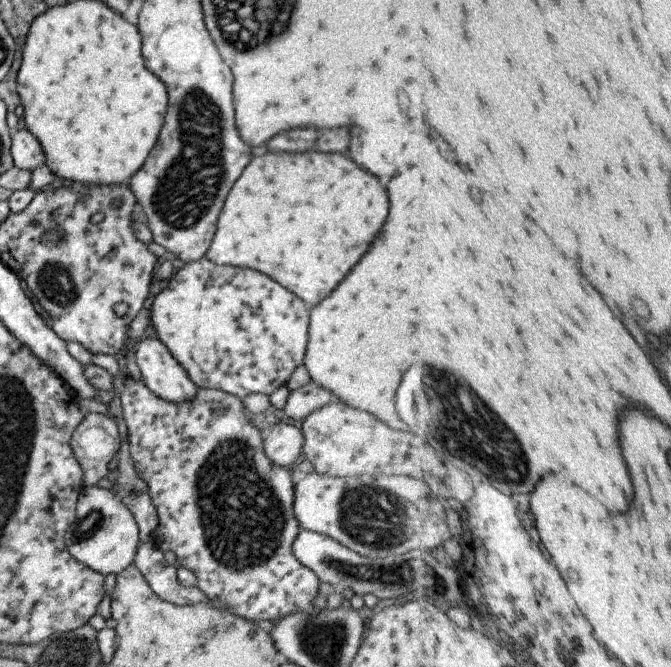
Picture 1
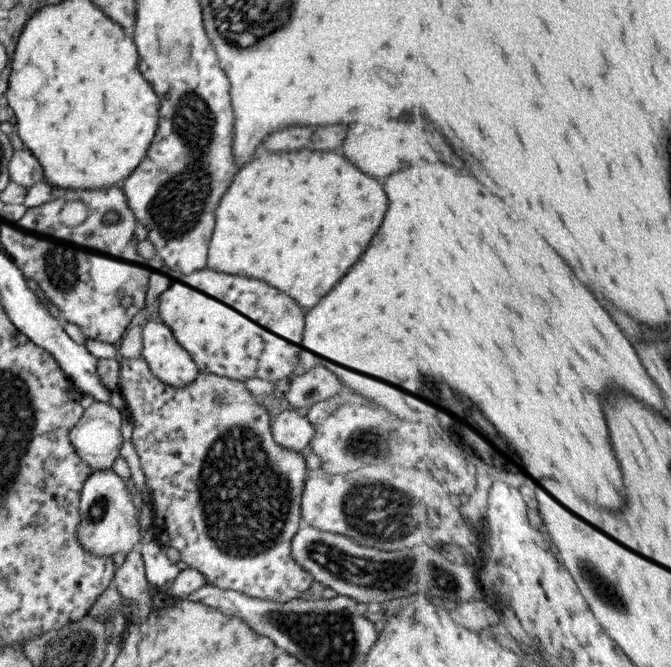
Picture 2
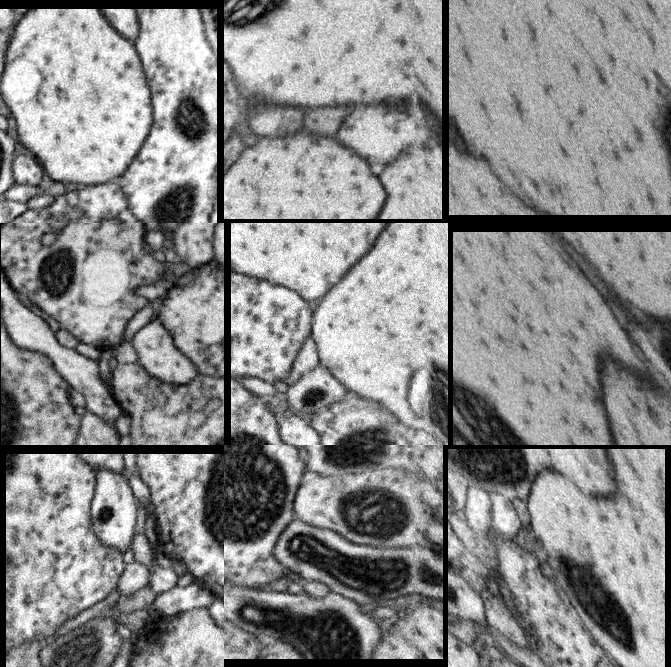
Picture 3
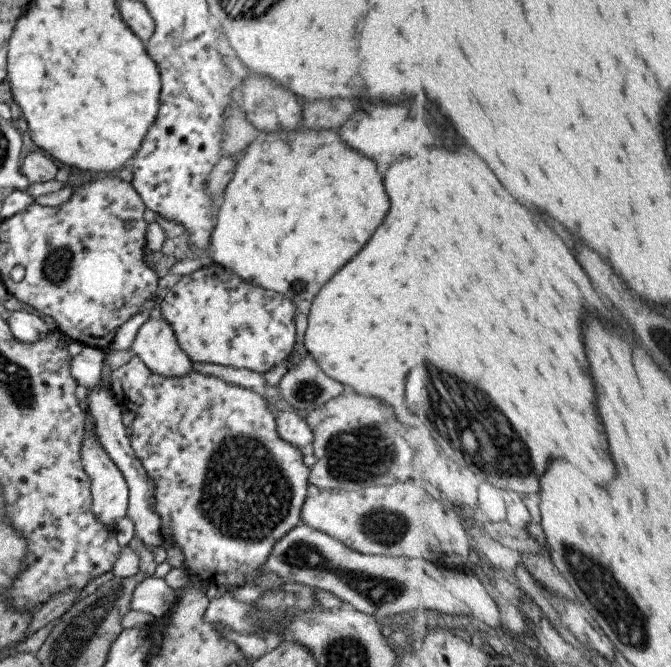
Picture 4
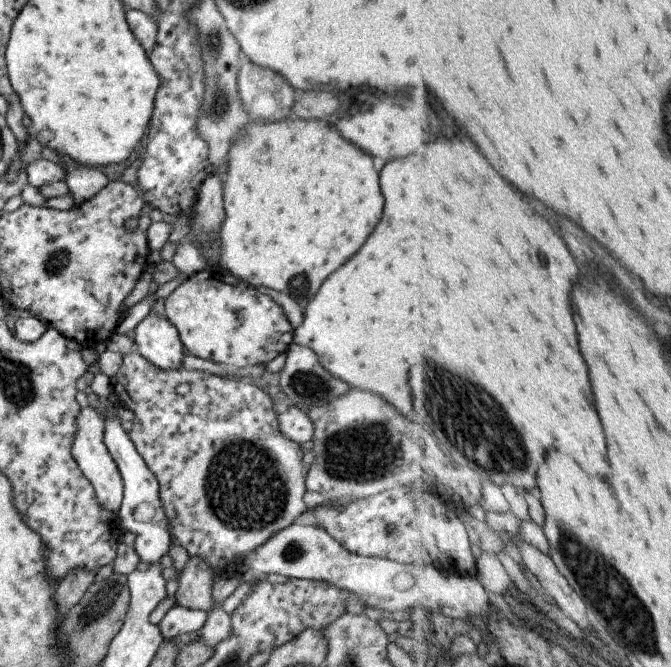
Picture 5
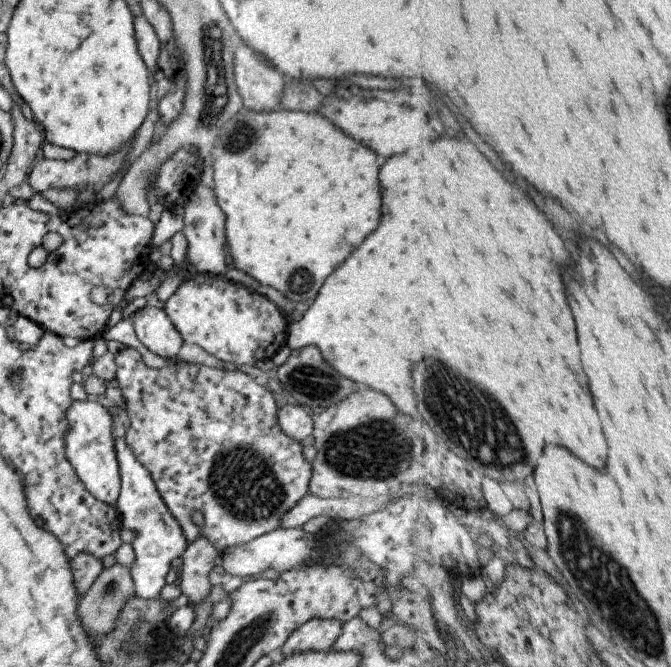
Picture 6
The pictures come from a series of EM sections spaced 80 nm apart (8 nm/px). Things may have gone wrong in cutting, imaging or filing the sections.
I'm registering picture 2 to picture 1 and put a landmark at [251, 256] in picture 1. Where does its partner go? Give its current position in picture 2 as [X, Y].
[248, 261]

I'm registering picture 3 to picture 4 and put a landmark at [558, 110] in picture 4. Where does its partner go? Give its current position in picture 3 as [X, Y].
[559, 102]

